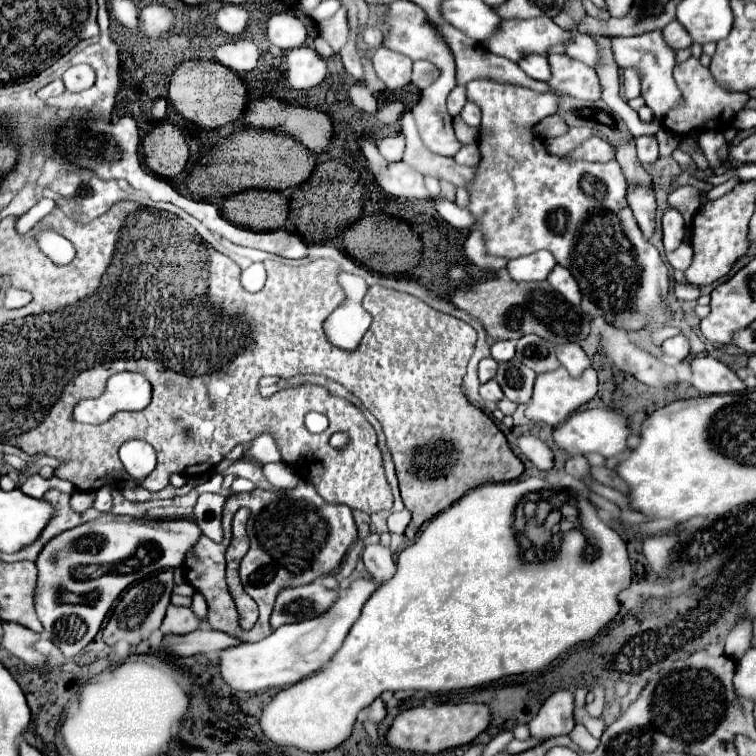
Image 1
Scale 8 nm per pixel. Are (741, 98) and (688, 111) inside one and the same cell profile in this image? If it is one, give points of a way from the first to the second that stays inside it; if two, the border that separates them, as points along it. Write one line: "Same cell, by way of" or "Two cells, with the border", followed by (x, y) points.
Same cell, by way of (711, 100)

